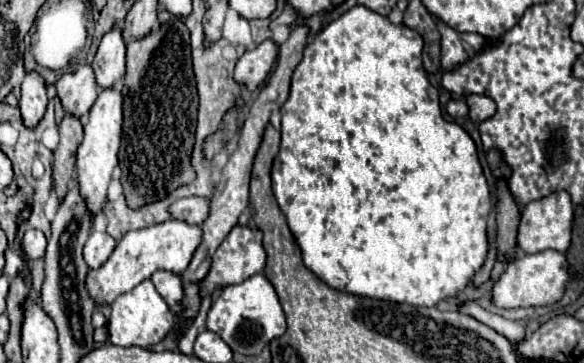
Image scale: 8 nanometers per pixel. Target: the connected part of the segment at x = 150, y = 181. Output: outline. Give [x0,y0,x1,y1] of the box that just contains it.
[119,16,197,208]

